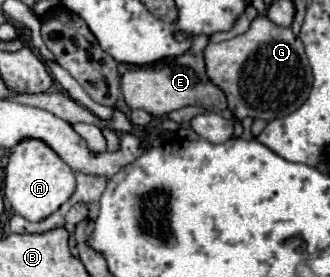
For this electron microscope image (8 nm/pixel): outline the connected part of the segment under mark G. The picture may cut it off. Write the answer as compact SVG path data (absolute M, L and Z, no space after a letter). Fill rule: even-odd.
M256 17L250 29L234 39L222 43L208 43L208 47L204 49L204 59L206 59L206 75L212 79L212 83L216 83L224 91L228 99L228 109L234 111L234 117L238 121L242 121L244 117L266 121L284 117L296 111L308 99L312 89L312 71L302 41L292 33L292 29L274 25L268 17Z

